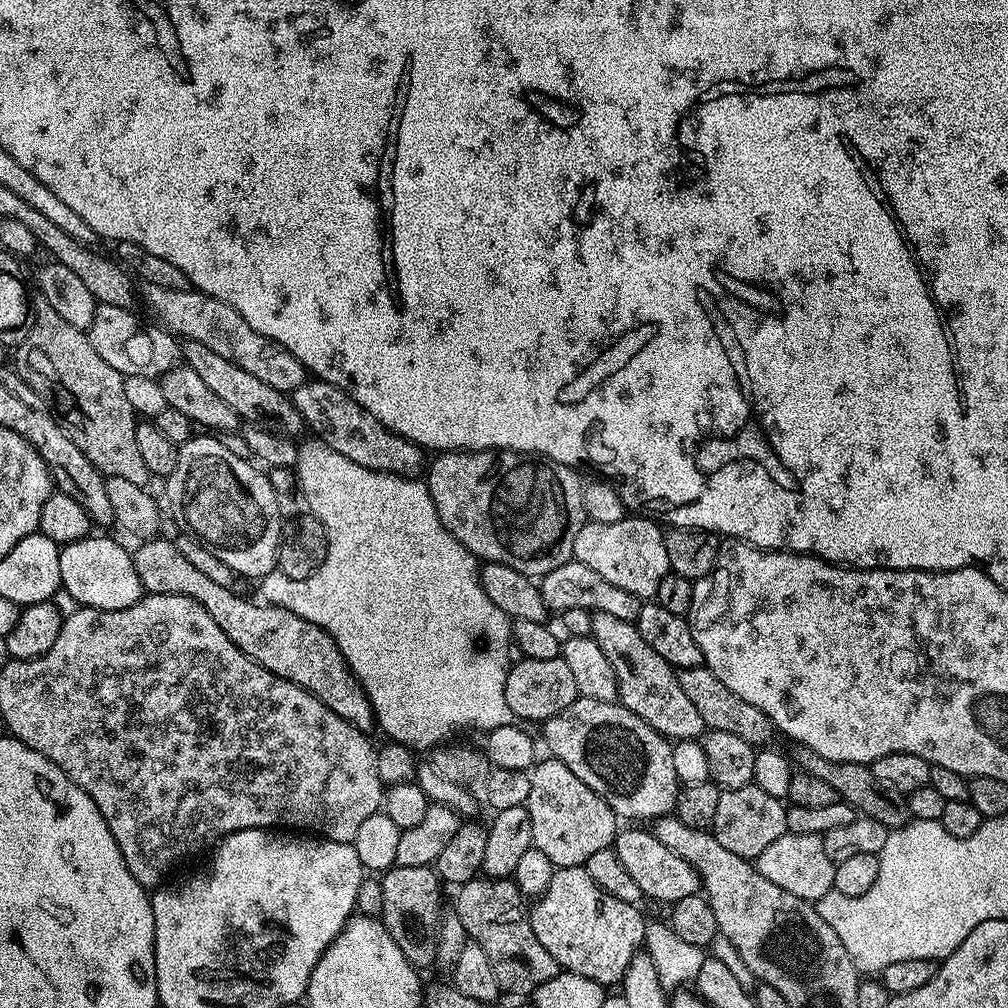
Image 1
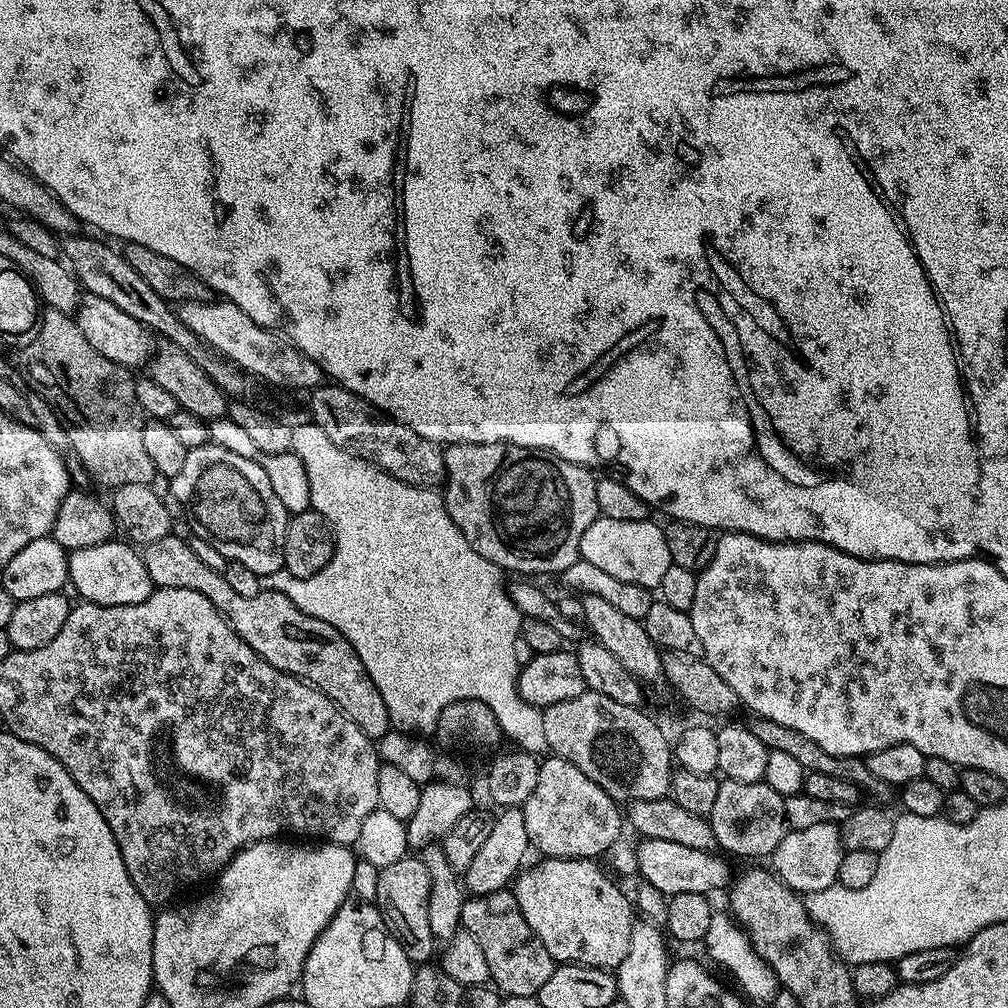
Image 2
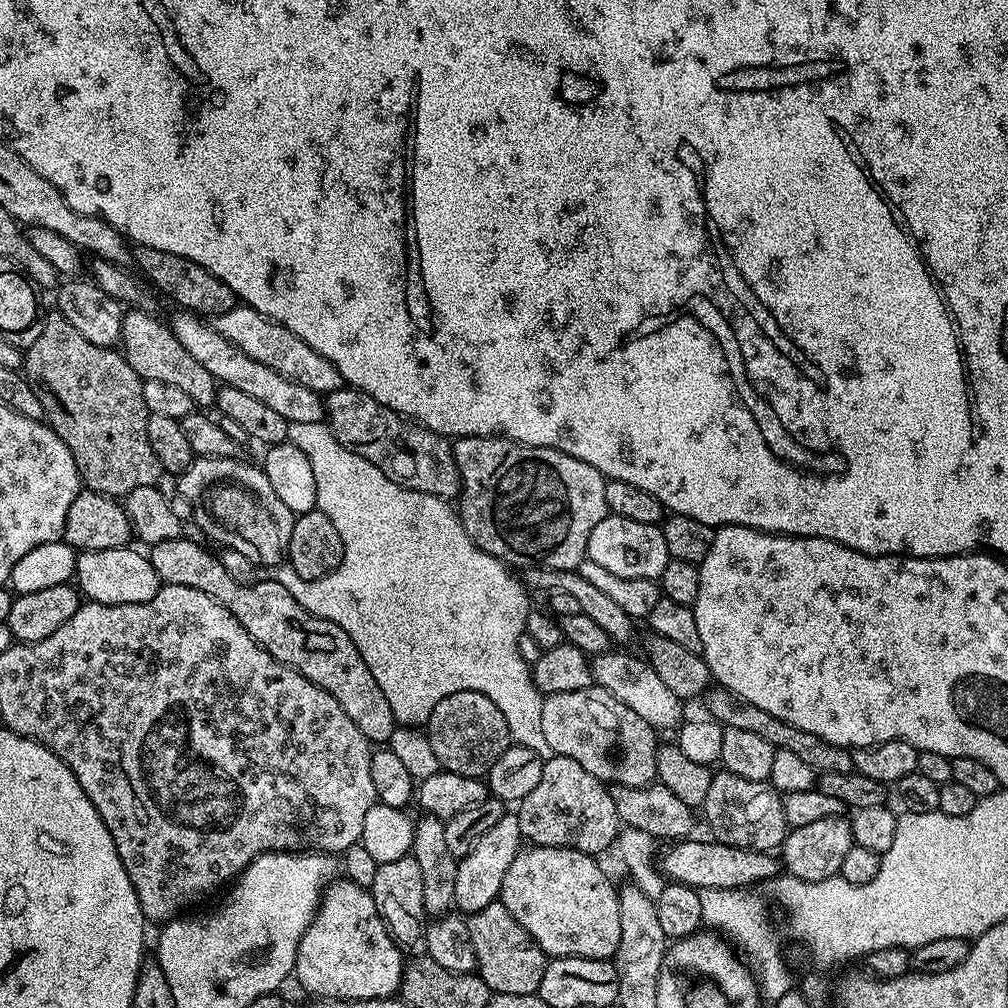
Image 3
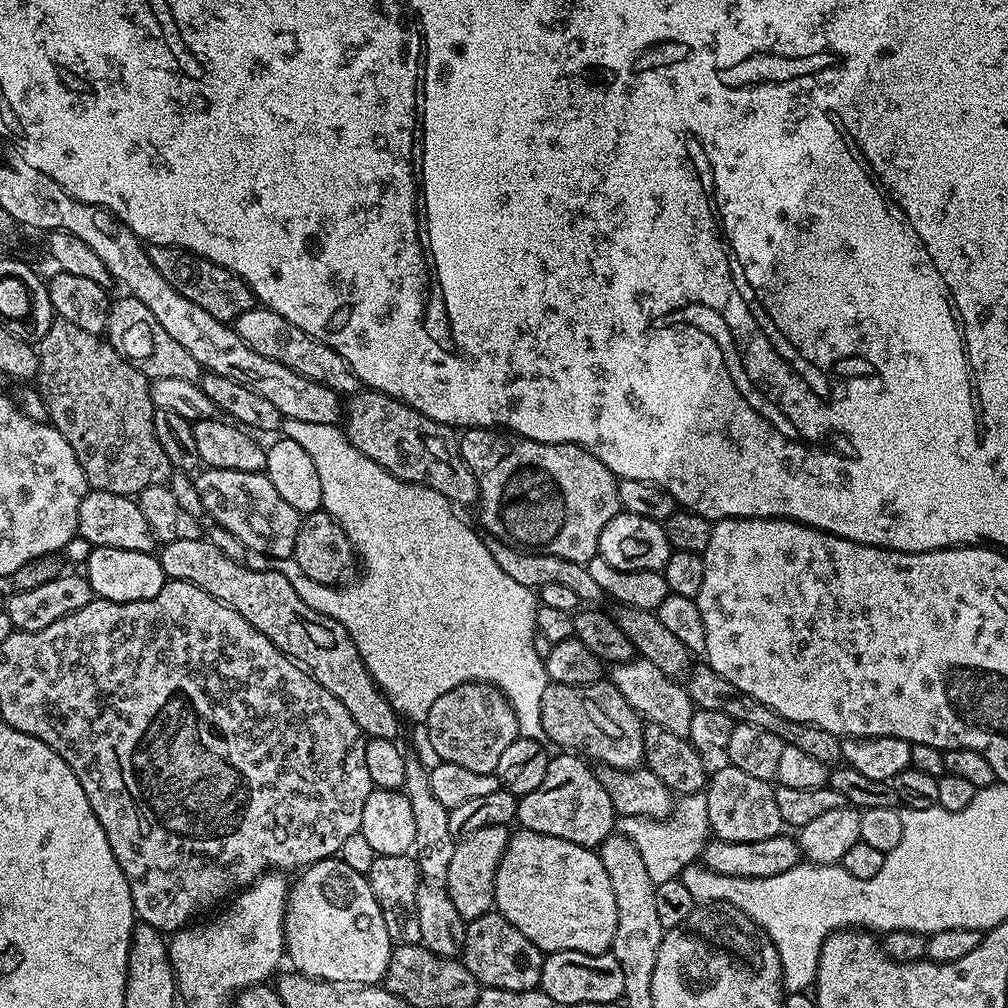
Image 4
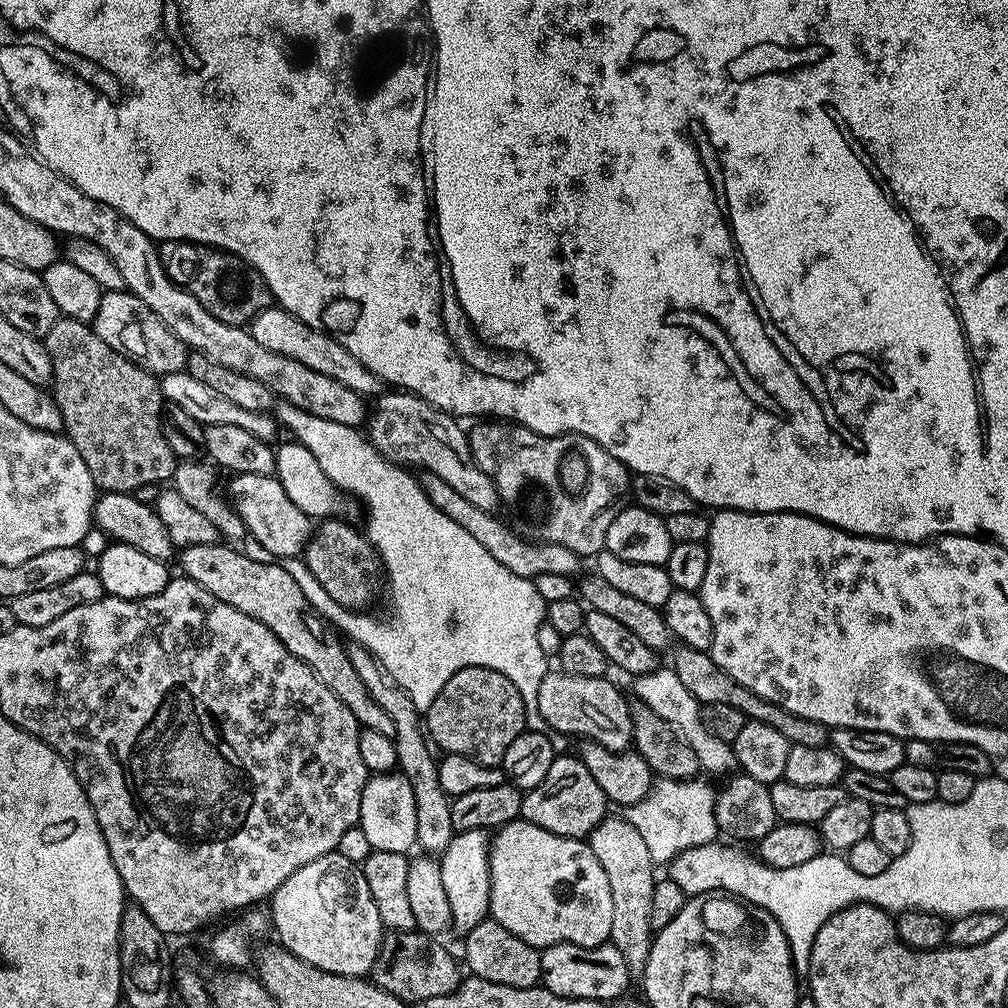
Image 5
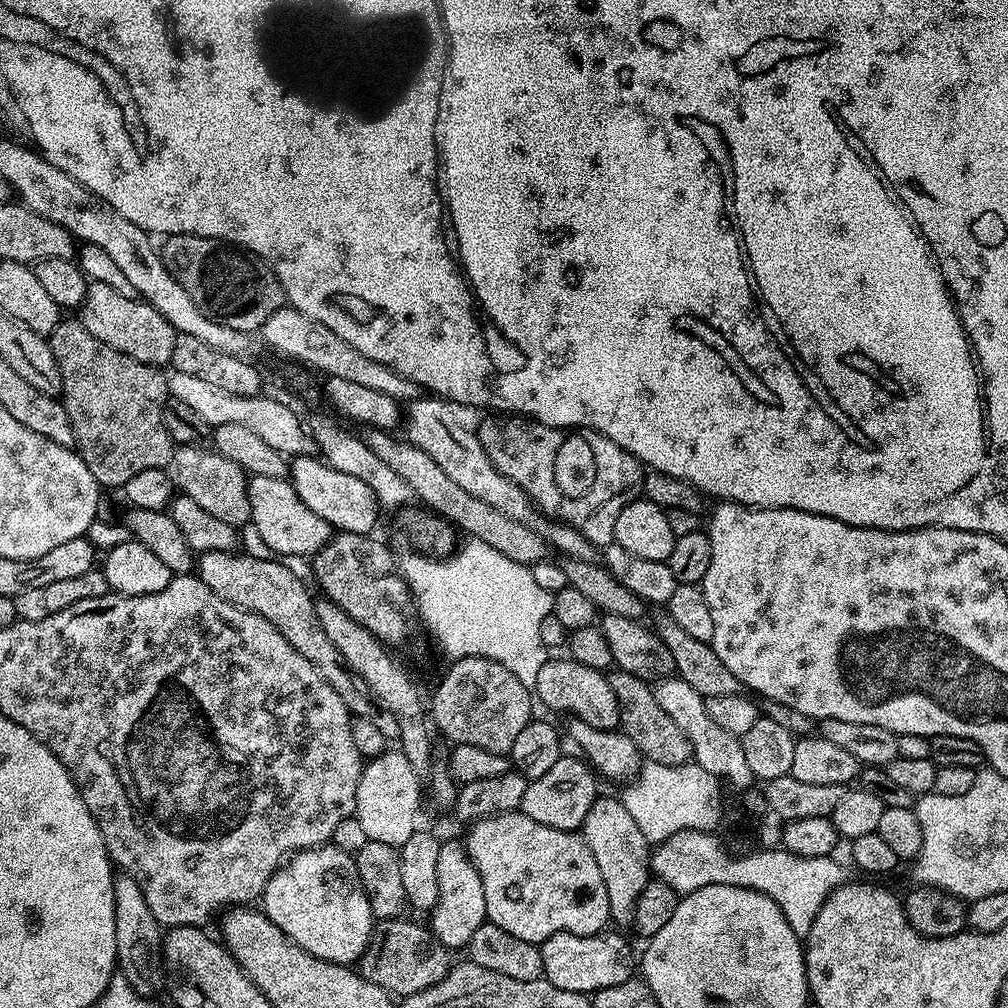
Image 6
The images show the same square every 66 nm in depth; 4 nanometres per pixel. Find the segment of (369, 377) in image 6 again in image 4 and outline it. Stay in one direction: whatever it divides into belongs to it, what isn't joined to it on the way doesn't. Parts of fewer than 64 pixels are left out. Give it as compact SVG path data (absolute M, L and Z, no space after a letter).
M263 306L251 308L234 321L236 333L250 346L250 350L258 350L262 358L274 358L274 362L282 362L282 366L290 366L298 374L310 378L314 382L322 382L322 386L330 386L330 390L341 394L355 394L361 391L360 379L350 370L350 366L330 346L318 342L306 330L298 330L294 322L286 322L282 314L274 314L274 310Z

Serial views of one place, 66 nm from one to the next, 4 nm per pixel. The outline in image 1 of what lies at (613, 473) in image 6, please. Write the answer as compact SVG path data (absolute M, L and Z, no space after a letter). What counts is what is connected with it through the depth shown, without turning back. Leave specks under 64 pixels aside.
M461 450L459 452L442 452L433 455L433 457L433 460L431 457L426 468L426 483L430 498L434 498L434 510L438 510L438 518L442 518L442 526L446 526L446 530L450 530L450 534L454 534L454 538L458 538L458 542L462 542L462 546L466 546L466 550L470 550L473 556L490 564L510 566L510 570L518 570L522 575L533 578L550 574L550 570L558 570L558 566L562 566L566 561L573 559L574 538L578 538L578 530L582 530L582 526L586 523L584 503L582 502L584 484L582 479L580 480L581 473L577 469L567 468L558 462L545 460L530 452L511 450L489 450L486 452Z

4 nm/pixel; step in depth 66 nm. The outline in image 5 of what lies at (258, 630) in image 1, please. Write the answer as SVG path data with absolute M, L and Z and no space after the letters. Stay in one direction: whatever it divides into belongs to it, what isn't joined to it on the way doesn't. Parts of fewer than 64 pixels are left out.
M224 542L179 549L178 560L180 556L180 568L184 571L181 573L187 579L198 582L202 590L214 594L214 598L226 602L226 606L234 606L234 610L242 610L242 614L250 614L250 618L262 622L262 626L271 630L274 638L278 638L278 642L282 642L294 658L306 662L306 666L314 670L316 677L348 707L350 714L354 714L361 728L378 730L378 734L392 737L394 722L390 714L386 714L386 710L370 698L366 682L358 678L350 662L345 641L312 609L310 602L306 602L302 586L298 586L294 577L282 570L279 562L255 560L242 551Z

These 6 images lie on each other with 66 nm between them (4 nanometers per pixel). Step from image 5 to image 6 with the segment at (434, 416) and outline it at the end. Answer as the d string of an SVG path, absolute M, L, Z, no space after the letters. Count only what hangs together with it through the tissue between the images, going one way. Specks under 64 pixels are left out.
M417 398L411 401L406 408L408 443L417 444L419 448L426 450L426 454L430 454L430 458L434 458L434 462L438 462L438 466L442 466L446 475L453 482L458 482L462 490L474 494L474 498L482 498L482 502L494 506L494 510L506 514L506 518L514 518L514 522L522 522L522 526L534 530L534 534L547 542L549 549L556 551L557 548L558 551L564 552L560 554L573 560L595 561L598 556L596 545L568 524L561 524L559 520L545 516L519 486L510 482L510 478L503 476L493 466L486 450L482 450L482 442L475 431L460 424L460 416L456 412L459 412L457 405L439 398Z

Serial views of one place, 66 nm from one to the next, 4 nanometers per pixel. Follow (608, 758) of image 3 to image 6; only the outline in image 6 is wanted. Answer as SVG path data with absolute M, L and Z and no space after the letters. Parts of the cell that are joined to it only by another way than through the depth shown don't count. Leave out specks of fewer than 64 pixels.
M571 658L564 660L545 659L542 670L538 670L534 696L552 712L569 712L569 717L588 722L590 726L598 726L609 730L620 728L620 711L618 698L614 698L614 690L610 690L610 682L604 672L594 670L590 666L582 666L582 662Z

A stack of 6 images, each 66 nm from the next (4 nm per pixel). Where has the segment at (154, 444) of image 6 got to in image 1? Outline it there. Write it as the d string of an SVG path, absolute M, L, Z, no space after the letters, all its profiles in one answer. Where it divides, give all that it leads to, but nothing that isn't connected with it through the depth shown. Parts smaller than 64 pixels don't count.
M43 302L37 303L34 308L34 319L30 334L15 349L16 364L14 370L29 384L43 400L48 401L53 413L64 425L64 431L70 439L90 458L90 462L105 478L126 478L126 482L143 485L148 480L149 472L146 462L142 462L142 454L138 451L136 425L138 417L126 398L126 386L122 373L109 366L94 350L88 340L85 329L70 326L66 318L61 318L54 310L54 306Z

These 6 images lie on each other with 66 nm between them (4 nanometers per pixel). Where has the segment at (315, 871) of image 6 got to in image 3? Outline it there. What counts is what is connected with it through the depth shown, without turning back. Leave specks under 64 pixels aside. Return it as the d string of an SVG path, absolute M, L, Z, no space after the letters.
M340 878L327 885L320 911L300 940L294 976L306 991L325 996L328 1002L387 1000L400 991L405 963L401 949L378 914L371 891Z

